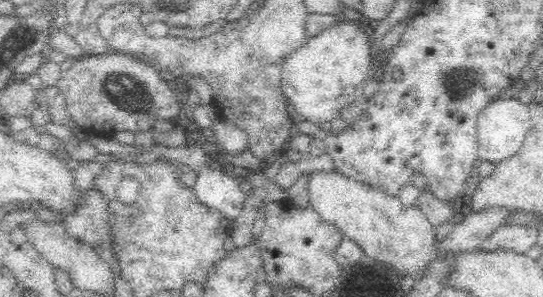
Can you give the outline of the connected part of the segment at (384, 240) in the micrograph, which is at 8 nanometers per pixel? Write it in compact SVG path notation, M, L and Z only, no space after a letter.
M338 170L308 172L306 181L309 205L324 221L332 223L342 235L355 241L366 257L388 263L398 275L410 275L415 280L435 257L435 245L439 241L434 227L416 204L406 207L399 195L388 195L380 188L363 184Z

